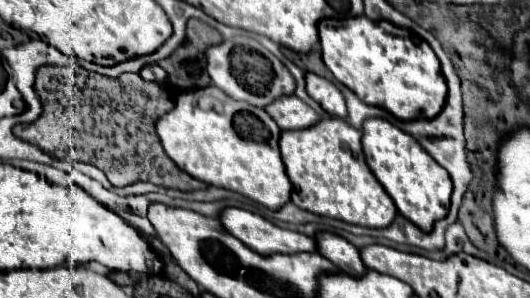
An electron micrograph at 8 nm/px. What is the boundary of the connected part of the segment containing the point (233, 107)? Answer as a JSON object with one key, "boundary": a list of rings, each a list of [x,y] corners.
{"boundary":[[[216,86],[182,92],[174,110],[158,120],[156,134],[168,158],[192,178],[238,192],[270,210],[278,210],[290,200],[292,184],[278,148],[280,128],[264,108],[232,100]]]}

